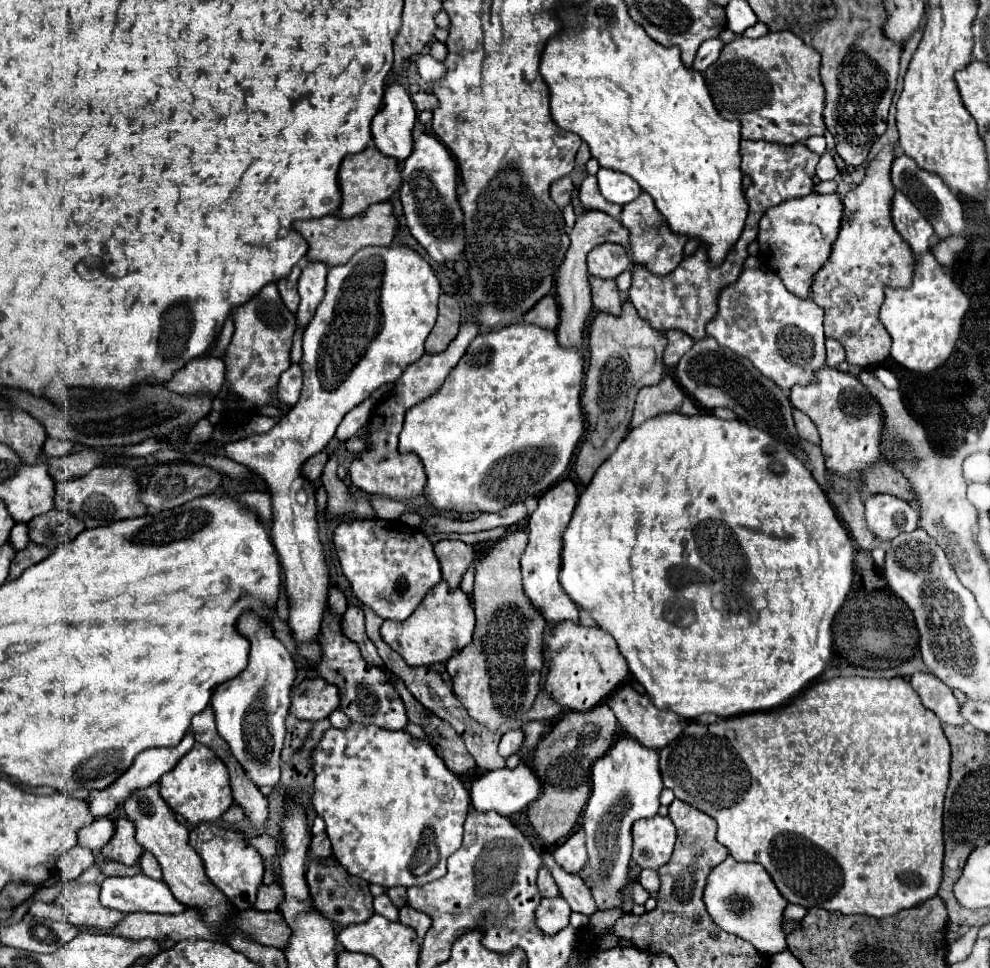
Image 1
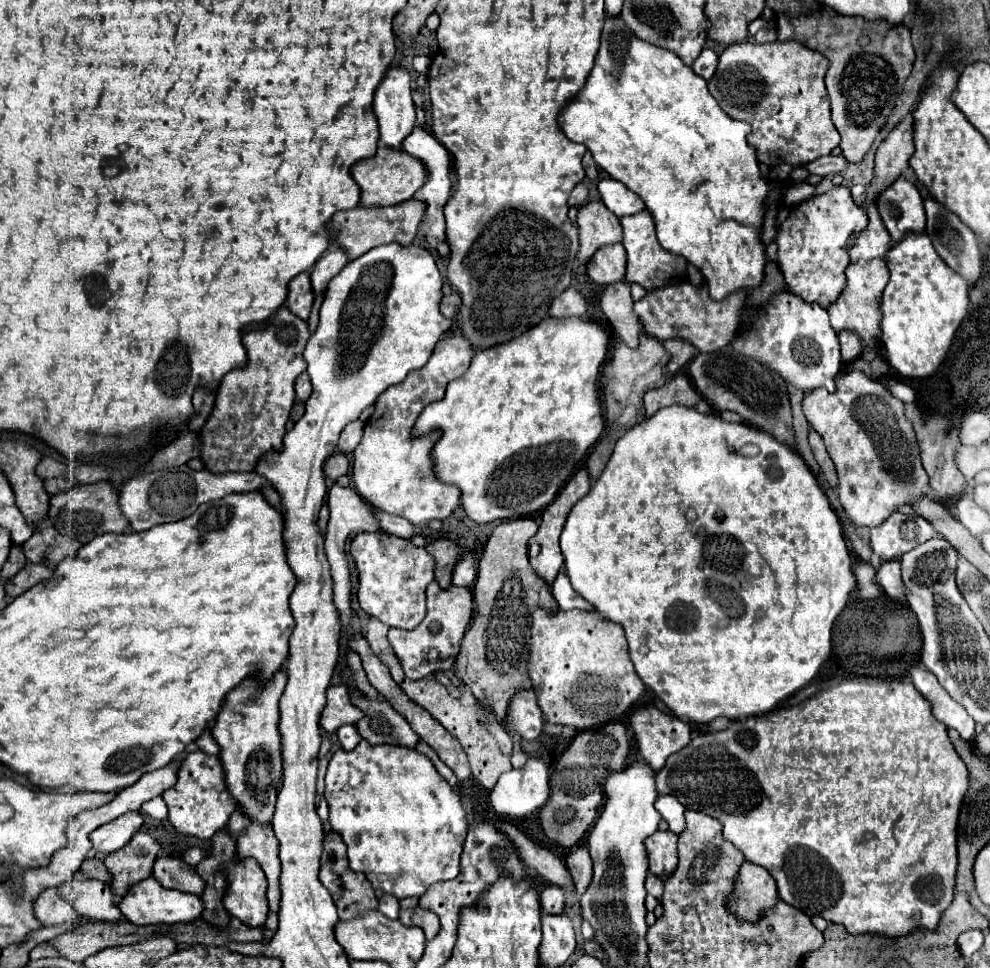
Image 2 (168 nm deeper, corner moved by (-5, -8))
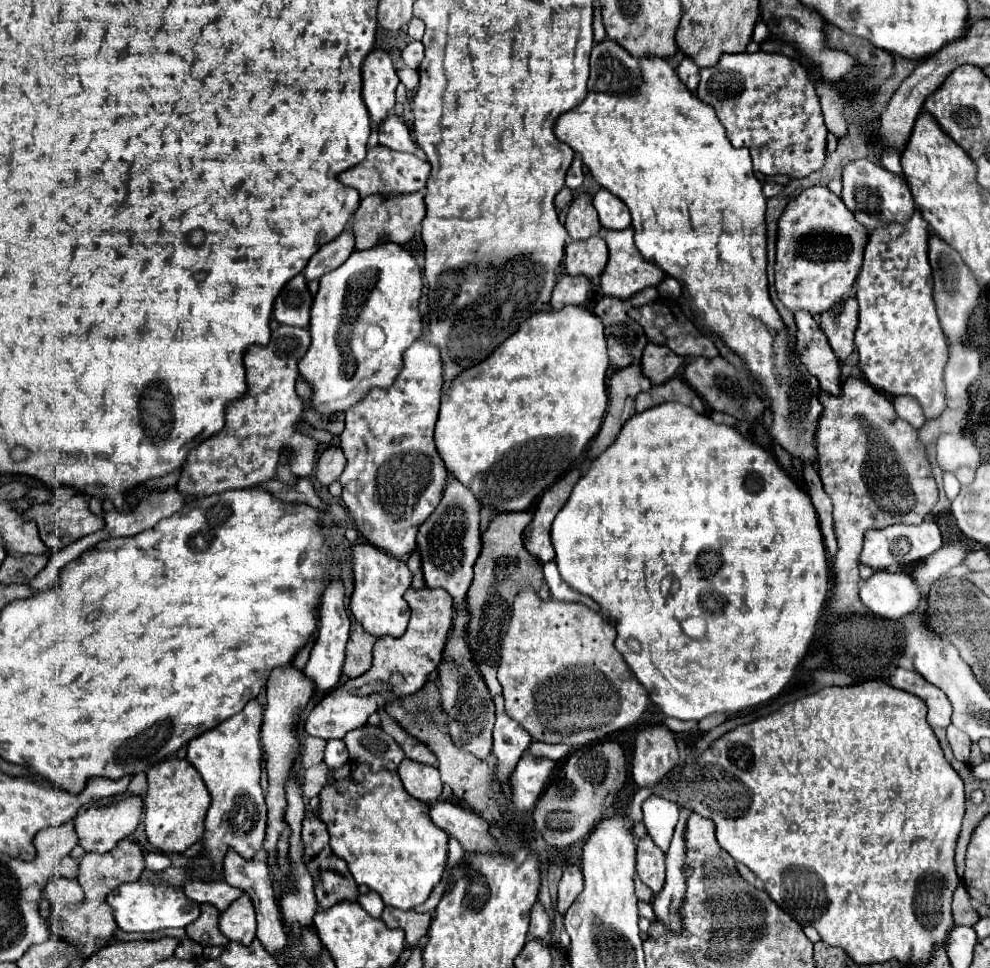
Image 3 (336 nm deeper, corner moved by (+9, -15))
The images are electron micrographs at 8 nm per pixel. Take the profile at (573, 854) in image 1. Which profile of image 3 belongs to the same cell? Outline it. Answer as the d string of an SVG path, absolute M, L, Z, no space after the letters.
M567 865L563 871L563 877L559 881L559 901L557 909L563 915L571 903L577 899L577 895L583 891L583 875L577 865Z

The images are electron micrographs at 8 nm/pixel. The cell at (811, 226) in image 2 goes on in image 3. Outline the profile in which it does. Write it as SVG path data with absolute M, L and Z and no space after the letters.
M815 185L789 201L779 217L775 243L775 289L789 311L805 309L821 315L835 301L849 297L863 263L869 233L853 219L853 213L827 187Z

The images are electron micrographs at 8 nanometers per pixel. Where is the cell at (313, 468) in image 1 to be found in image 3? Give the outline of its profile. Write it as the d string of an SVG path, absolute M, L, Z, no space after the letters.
M327 447L317 459L315 477L321 485L327 487L339 479L339 475L343 473L343 467L345 467L345 455L339 451L339 447Z

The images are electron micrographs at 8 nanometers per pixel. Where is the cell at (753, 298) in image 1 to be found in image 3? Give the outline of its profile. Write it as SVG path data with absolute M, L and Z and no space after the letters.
M797 311L795 323L797 323L795 347L801 365L819 381L821 391L839 395L841 393L839 359L833 355L833 349L829 347L827 337L819 327L819 321L809 311Z

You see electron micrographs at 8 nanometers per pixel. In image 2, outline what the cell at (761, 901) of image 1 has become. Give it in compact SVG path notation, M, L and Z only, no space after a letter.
M743 862L737 882L731 910L739 916L739 920L757 920L759 912L771 908L779 898L775 878L765 868L751 862Z

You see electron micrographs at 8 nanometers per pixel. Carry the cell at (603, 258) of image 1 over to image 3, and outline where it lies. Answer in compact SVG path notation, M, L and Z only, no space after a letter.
M601 237L571 241L565 247L565 271L573 277L587 277L591 283L597 283L605 265L609 261L607 245Z

